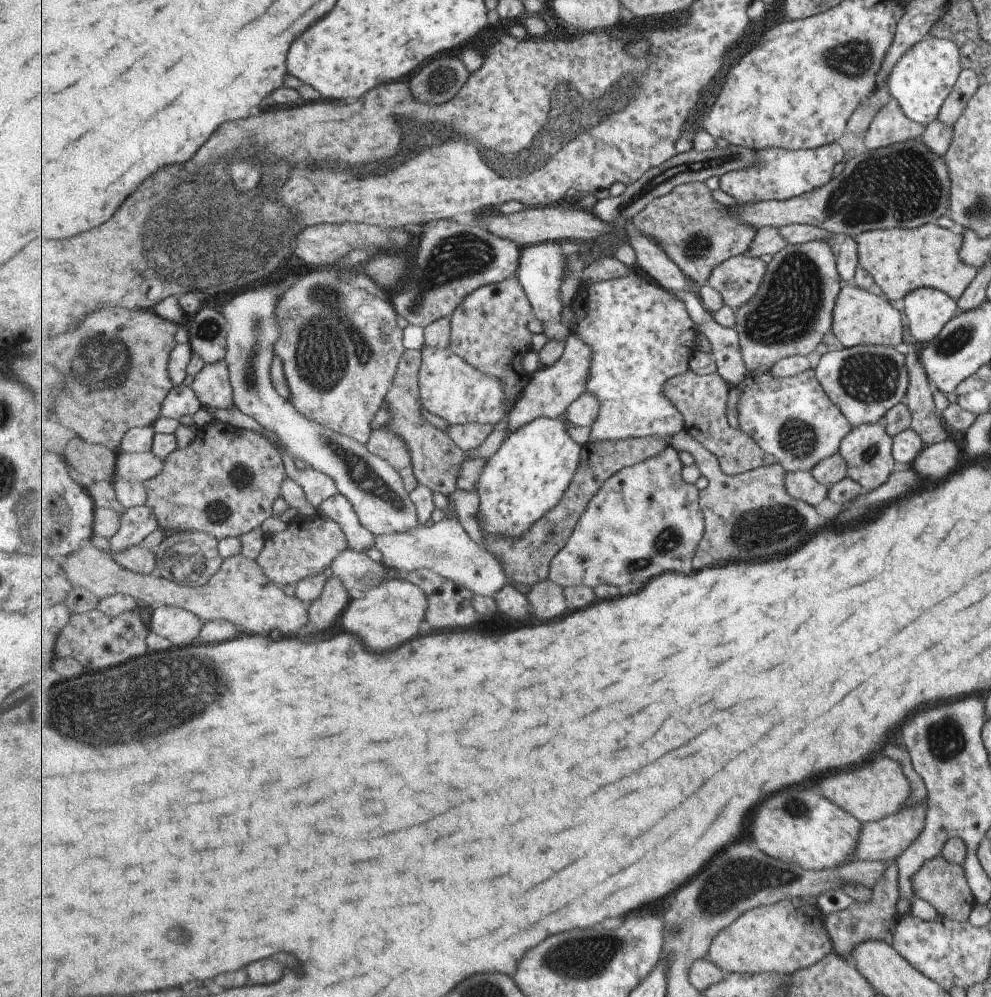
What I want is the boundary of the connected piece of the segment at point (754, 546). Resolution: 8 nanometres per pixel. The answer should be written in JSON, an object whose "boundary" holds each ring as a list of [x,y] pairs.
{"boundary":[[[681,430],[671,436],[671,446],[689,452],[697,460],[701,473],[709,480],[709,487],[700,492],[699,504],[706,520],[706,536],[701,542],[694,562],[697,570],[715,566],[719,562],[737,560],[769,560],[785,552],[793,552],[799,544],[825,520],[809,504],[793,498],[787,492],[787,470],[780,464],[759,467],[740,475],[728,475],[719,460],[697,438]]]}

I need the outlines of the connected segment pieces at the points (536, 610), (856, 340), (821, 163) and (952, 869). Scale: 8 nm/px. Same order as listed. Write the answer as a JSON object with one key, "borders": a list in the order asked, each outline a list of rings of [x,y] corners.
{"borders":[[[[549,579],[531,587],[531,592],[527,596],[533,613],[541,622],[557,620],[569,612],[569,602],[565,598],[565,590]]],[[[853,284],[846,285],[835,302],[834,326],[831,333],[843,347],[880,345],[895,349],[902,343],[902,328],[903,320],[898,305],[893,306],[885,297],[873,296]]],[[[835,143],[821,146],[819,149],[786,149],[769,148],[760,152],[758,164],[752,168],[732,171],[718,178],[718,188],[739,203],[757,203],[775,200],[798,198],[824,186],[832,178],[836,163],[843,161],[844,154]]],[[[935,856],[921,864],[921,868],[911,876],[913,896],[929,903],[937,913],[938,918],[962,922],[968,920],[969,912],[975,900],[965,882],[965,874],[961,865],[949,864],[941,856]]]]}

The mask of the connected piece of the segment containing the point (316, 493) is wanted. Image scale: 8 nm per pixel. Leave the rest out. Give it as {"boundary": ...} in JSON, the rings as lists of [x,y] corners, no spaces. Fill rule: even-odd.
{"boundary":[[[269,440],[283,456],[283,461],[285,462],[285,469],[287,470],[287,475],[293,477],[294,479],[300,480],[303,485],[303,490],[306,495],[306,500],[311,506],[314,506],[315,509],[318,506],[321,506],[325,500],[329,500],[333,496],[340,494],[335,480],[331,476],[321,472],[321,470],[315,470],[315,468],[307,467],[303,470],[299,470],[293,462],[293,458],[277,446],[276,442]]]}

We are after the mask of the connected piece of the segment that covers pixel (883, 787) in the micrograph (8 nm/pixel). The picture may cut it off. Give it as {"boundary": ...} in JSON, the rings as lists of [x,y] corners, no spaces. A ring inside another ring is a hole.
{"boundary":[[[877,756],[873,762],[861,766],[859,770],[831,774],[831,776],[823,778],[819,782],[819,786],[821,786],[823,794],[827,794],[827,798],[831,798],[834,806],[846,811],[862,824],[898,813],[904,808],[910,796],[910,784],[901,772],[899,764],[889,758],[883,758],[883,756]]]}

